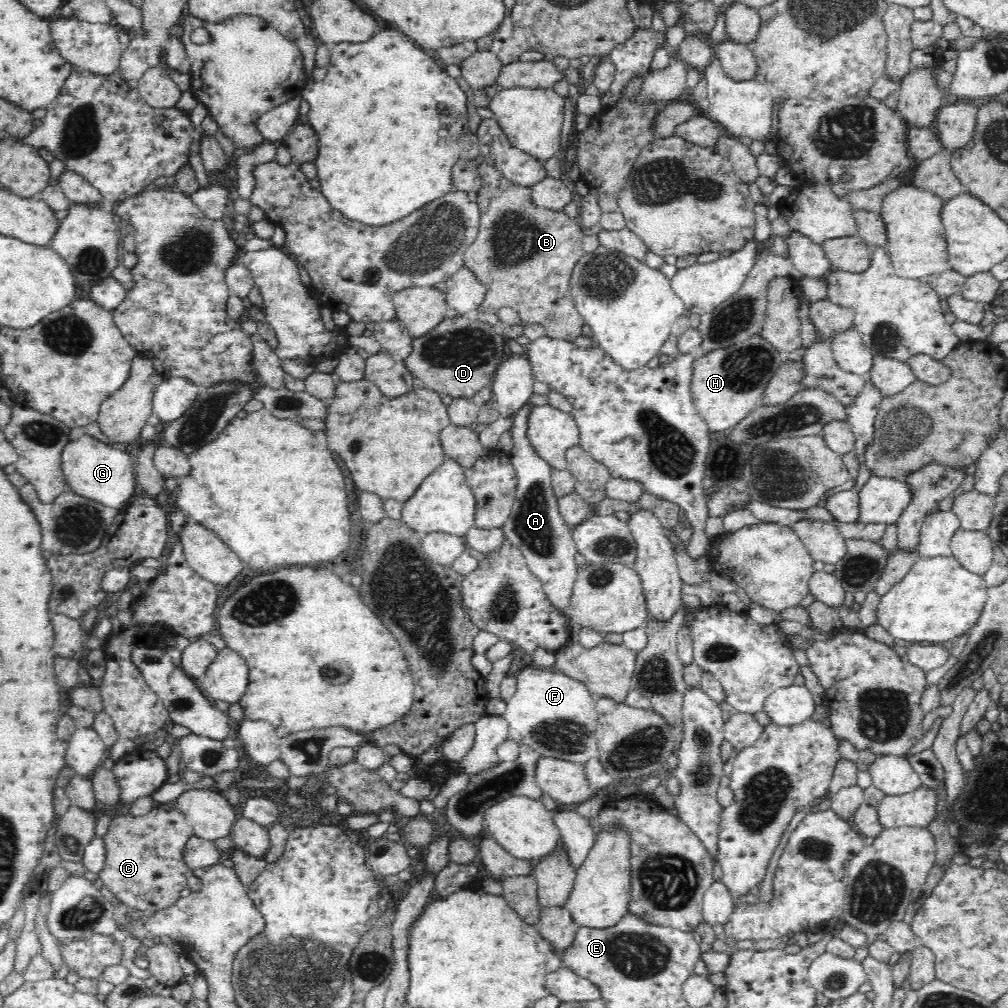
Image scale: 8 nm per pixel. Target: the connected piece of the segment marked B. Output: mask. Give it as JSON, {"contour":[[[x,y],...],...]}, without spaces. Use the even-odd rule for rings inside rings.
{"contour":[[[486,161],[478,170],[482,181],[482,189],[478,192],[480,209],[479,232],[475,241],[467,246],[463,253],[463,262],[485,286],[483,299],[477,306],[480,321],[489,324],[497,334],[504,338],[516,339],[523,334],[527,324],[542,325],[549,338],[571,339],[582,336],[581,328],[585,324],[576,308],[571,289],[573,268],[584,256],[582,240],[584,237],[580,220],[572,219],[564,210],[552,210],[538,207],[532,203],[530,187],[524,187],[508,180],[498,169]],[[510,307],[520,317],[518,324],[507,324],[498,319],[498,309]]]}

